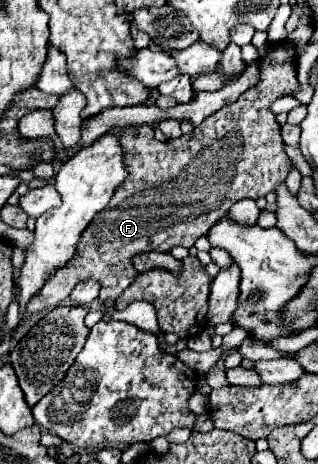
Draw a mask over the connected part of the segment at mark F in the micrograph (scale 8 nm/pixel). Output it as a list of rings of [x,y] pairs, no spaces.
[[[271,43],[267,55],[259,59],[257,85],[179,139],[167,139],[161,143],[153,137],[153,129],[149,125],[129,127],[121,137],[129,177],[115,191],[107,209],[103,209],[83,231],[75,257],[47,279],[39,297],[31,299],[27,315],[43,309],[55,309],[79,281],[95,279],[101,285],[99,301],[103,303],[105,315],[114,320],[129,321],[143,331],[153,331],[159,337],[163,351],[177,353],[173,345],[165,345],[157,327],[156,310],[151,303],[136,301],[122,311],[117,311],[113,303],[117,293],[129,287],[137,277],[133,267],[135,255],[149,251],[169,253],[177,245],[189,249],[201,235],[207,235],[207,231],[235,201],[245,197],[265,197],[275,189],[275,185],[279,185],[279,181],[285,181],[291,171],[291,159],[285,153],[281,127],[275,121],[271,103],[301,89],[297,81],[295,55],[293,43]]]

